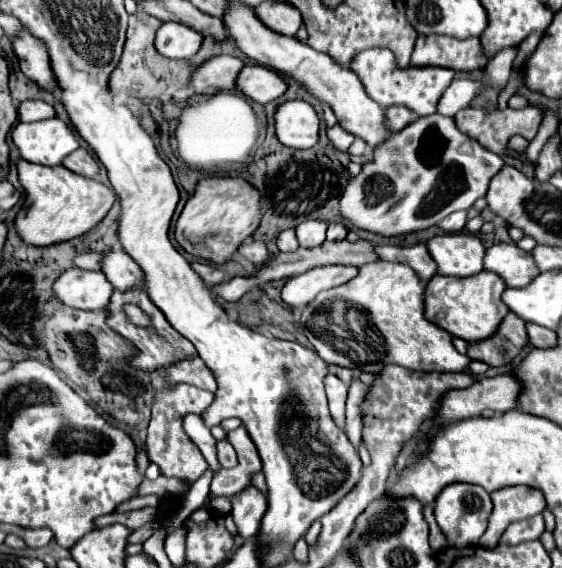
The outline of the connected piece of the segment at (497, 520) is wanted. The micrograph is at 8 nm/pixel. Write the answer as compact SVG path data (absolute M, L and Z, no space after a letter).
M530 486L500 488L492 492L492 502L494 510L490 514L488 530L480 538L480 546L496 546L508 524L532 518L546 510L546 500L542 490Z

